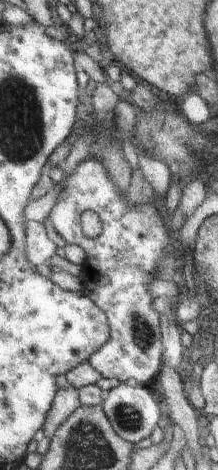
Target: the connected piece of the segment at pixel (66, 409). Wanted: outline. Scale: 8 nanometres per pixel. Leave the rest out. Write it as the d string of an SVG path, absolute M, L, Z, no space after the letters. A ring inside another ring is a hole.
M69 383L67 388L61 388L60 394L57 394L56 405L53 406L52 413L49 414L45 426L47 436L53 439L57 430L79 411L82 406L80 398L80 389Z

